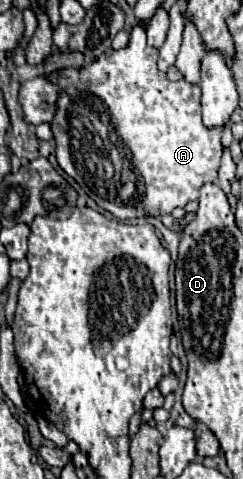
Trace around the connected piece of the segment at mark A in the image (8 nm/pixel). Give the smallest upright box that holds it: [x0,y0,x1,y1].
[49,26,223,220]

